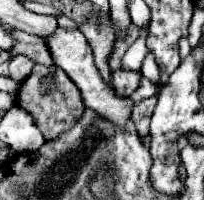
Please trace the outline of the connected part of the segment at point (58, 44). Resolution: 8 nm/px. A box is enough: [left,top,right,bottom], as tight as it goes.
[44,26,132,126]

